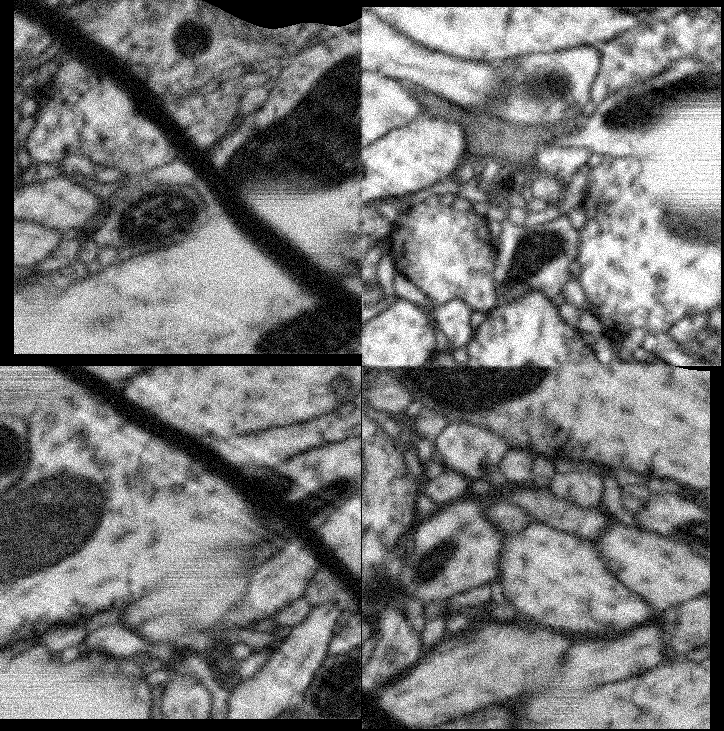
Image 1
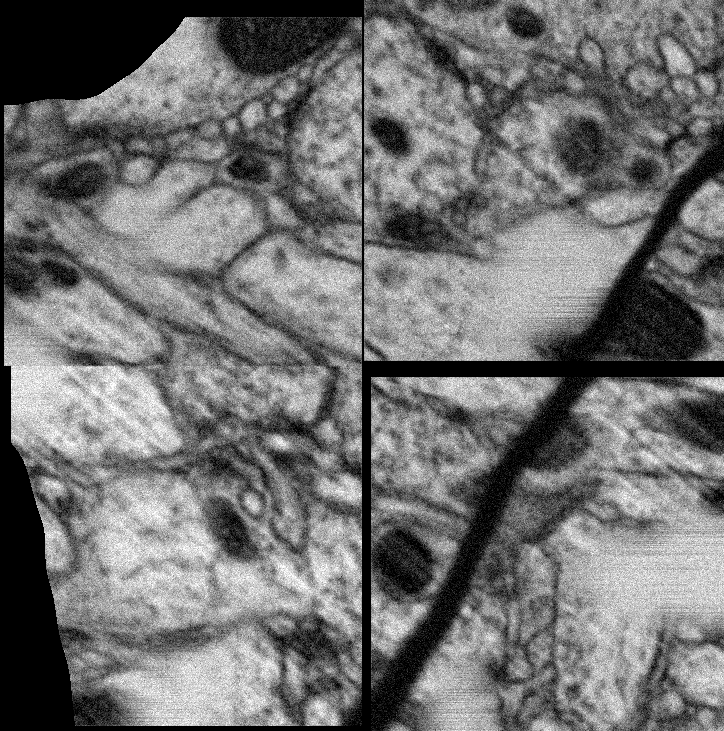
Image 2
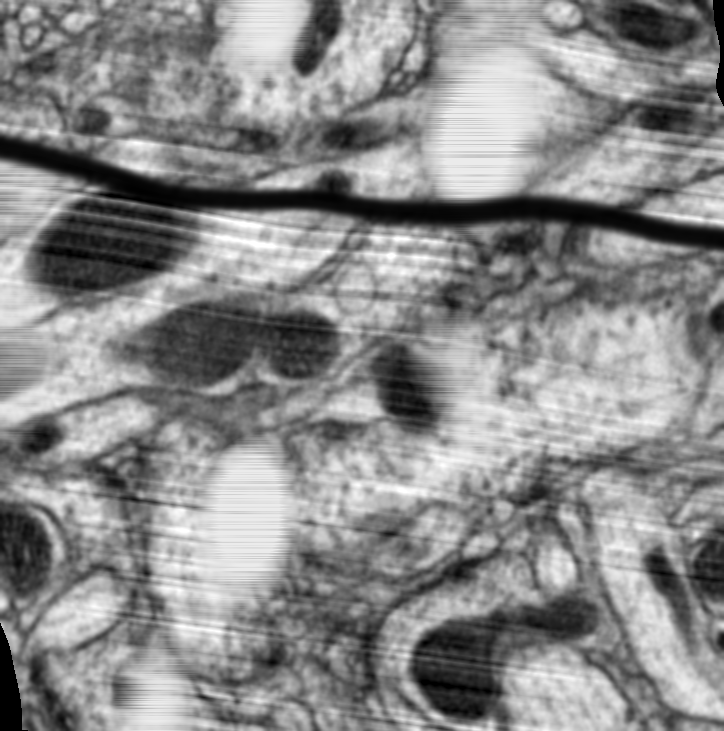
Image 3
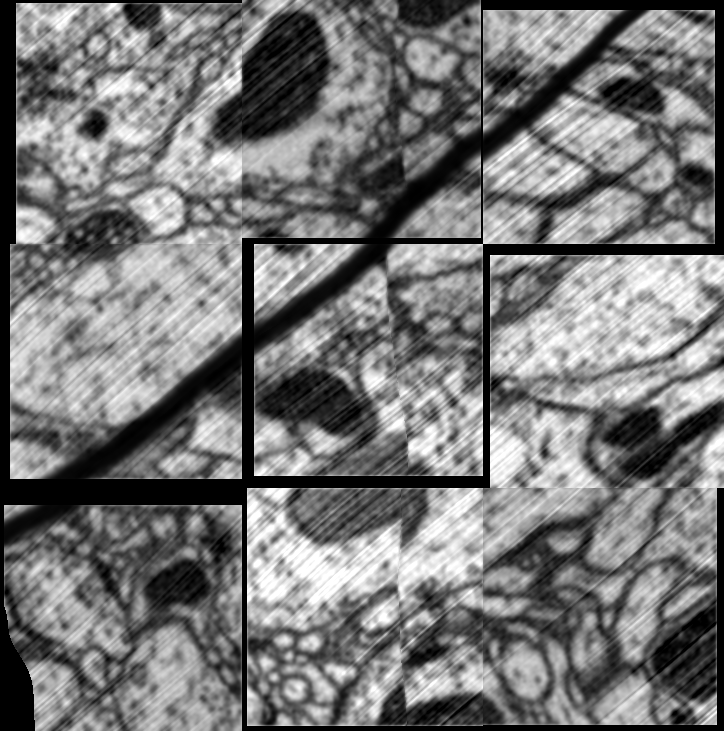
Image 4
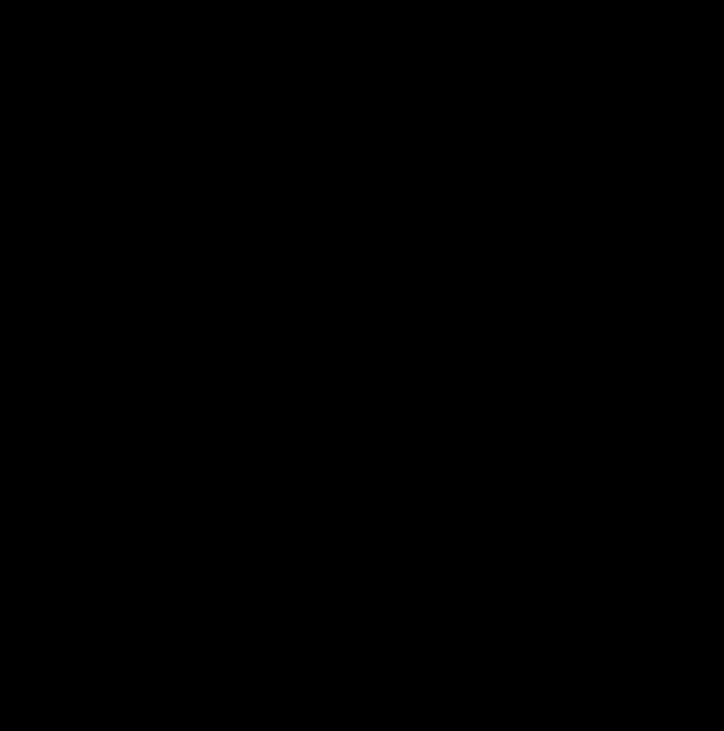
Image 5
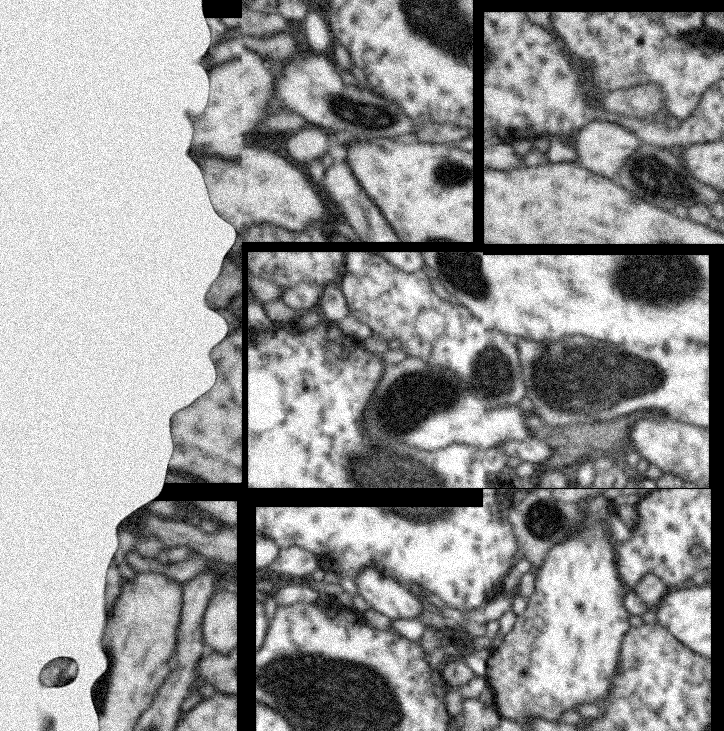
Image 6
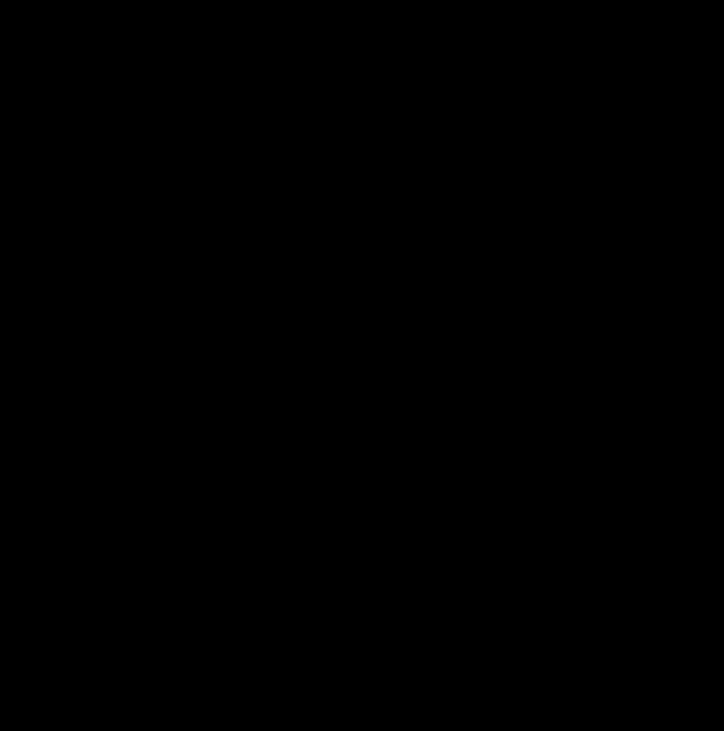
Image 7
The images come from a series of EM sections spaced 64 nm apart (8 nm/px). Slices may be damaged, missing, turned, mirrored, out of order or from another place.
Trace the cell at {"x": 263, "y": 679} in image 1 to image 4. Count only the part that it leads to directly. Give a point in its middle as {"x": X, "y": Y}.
{"x": 639, "y": 620}

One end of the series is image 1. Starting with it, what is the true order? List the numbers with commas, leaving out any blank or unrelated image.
1, 4, 6, 3, 2

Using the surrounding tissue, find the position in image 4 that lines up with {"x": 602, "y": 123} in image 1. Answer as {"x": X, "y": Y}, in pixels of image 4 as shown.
{"x": 201, "y": 427}

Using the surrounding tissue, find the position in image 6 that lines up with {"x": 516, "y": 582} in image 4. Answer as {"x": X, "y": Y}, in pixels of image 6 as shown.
{"x": 223, "y": 544}

